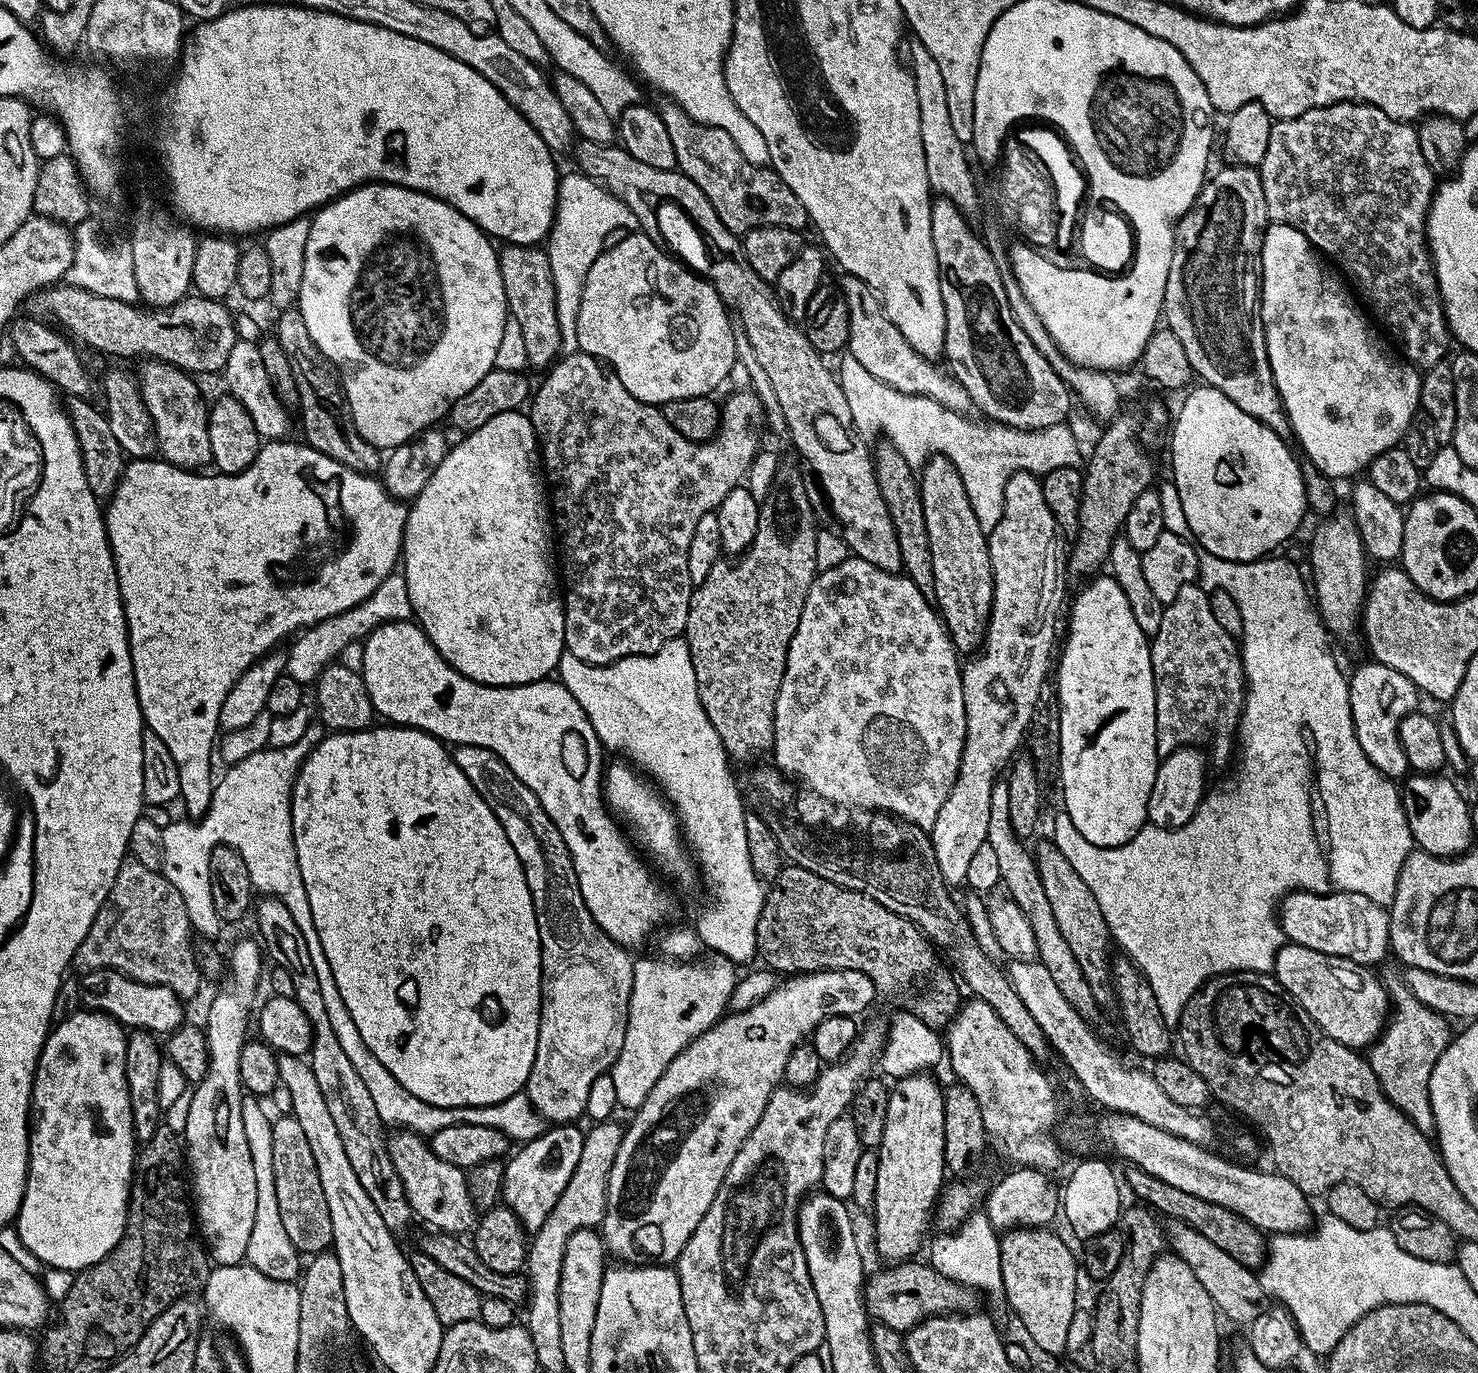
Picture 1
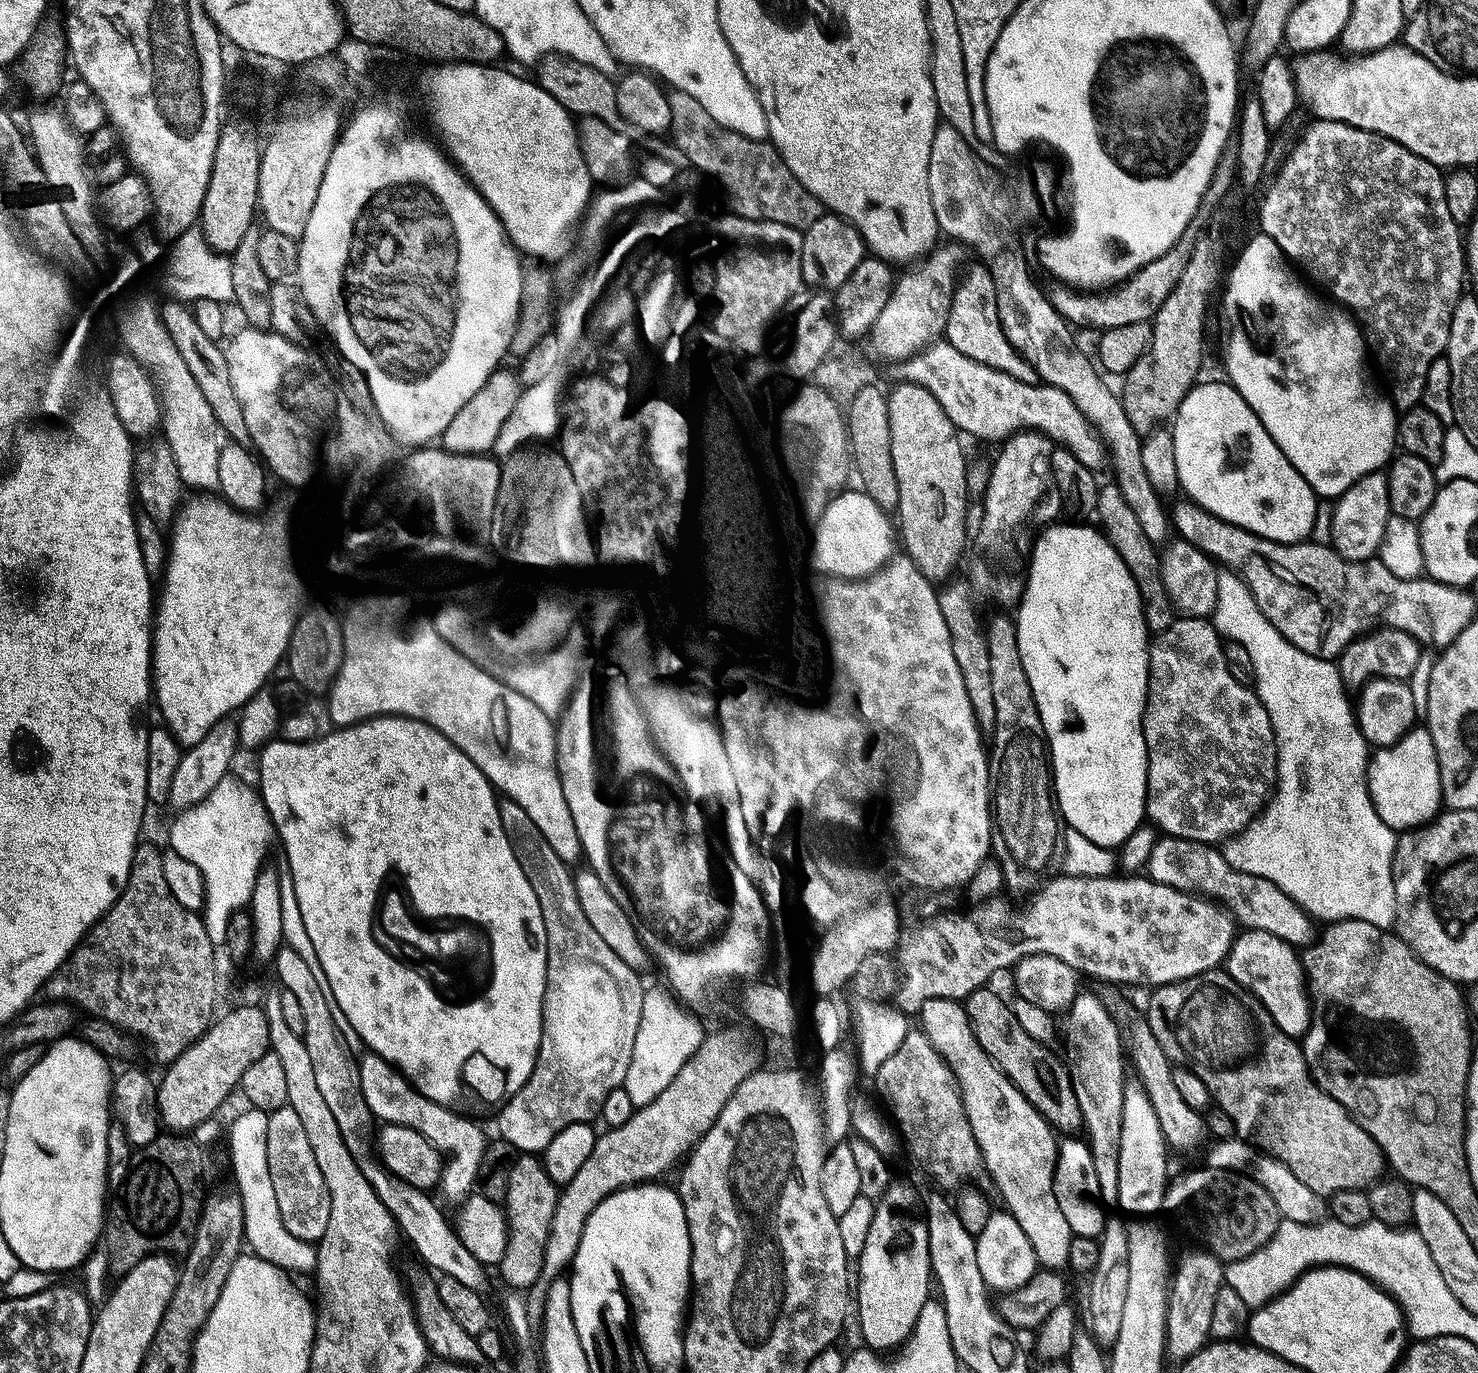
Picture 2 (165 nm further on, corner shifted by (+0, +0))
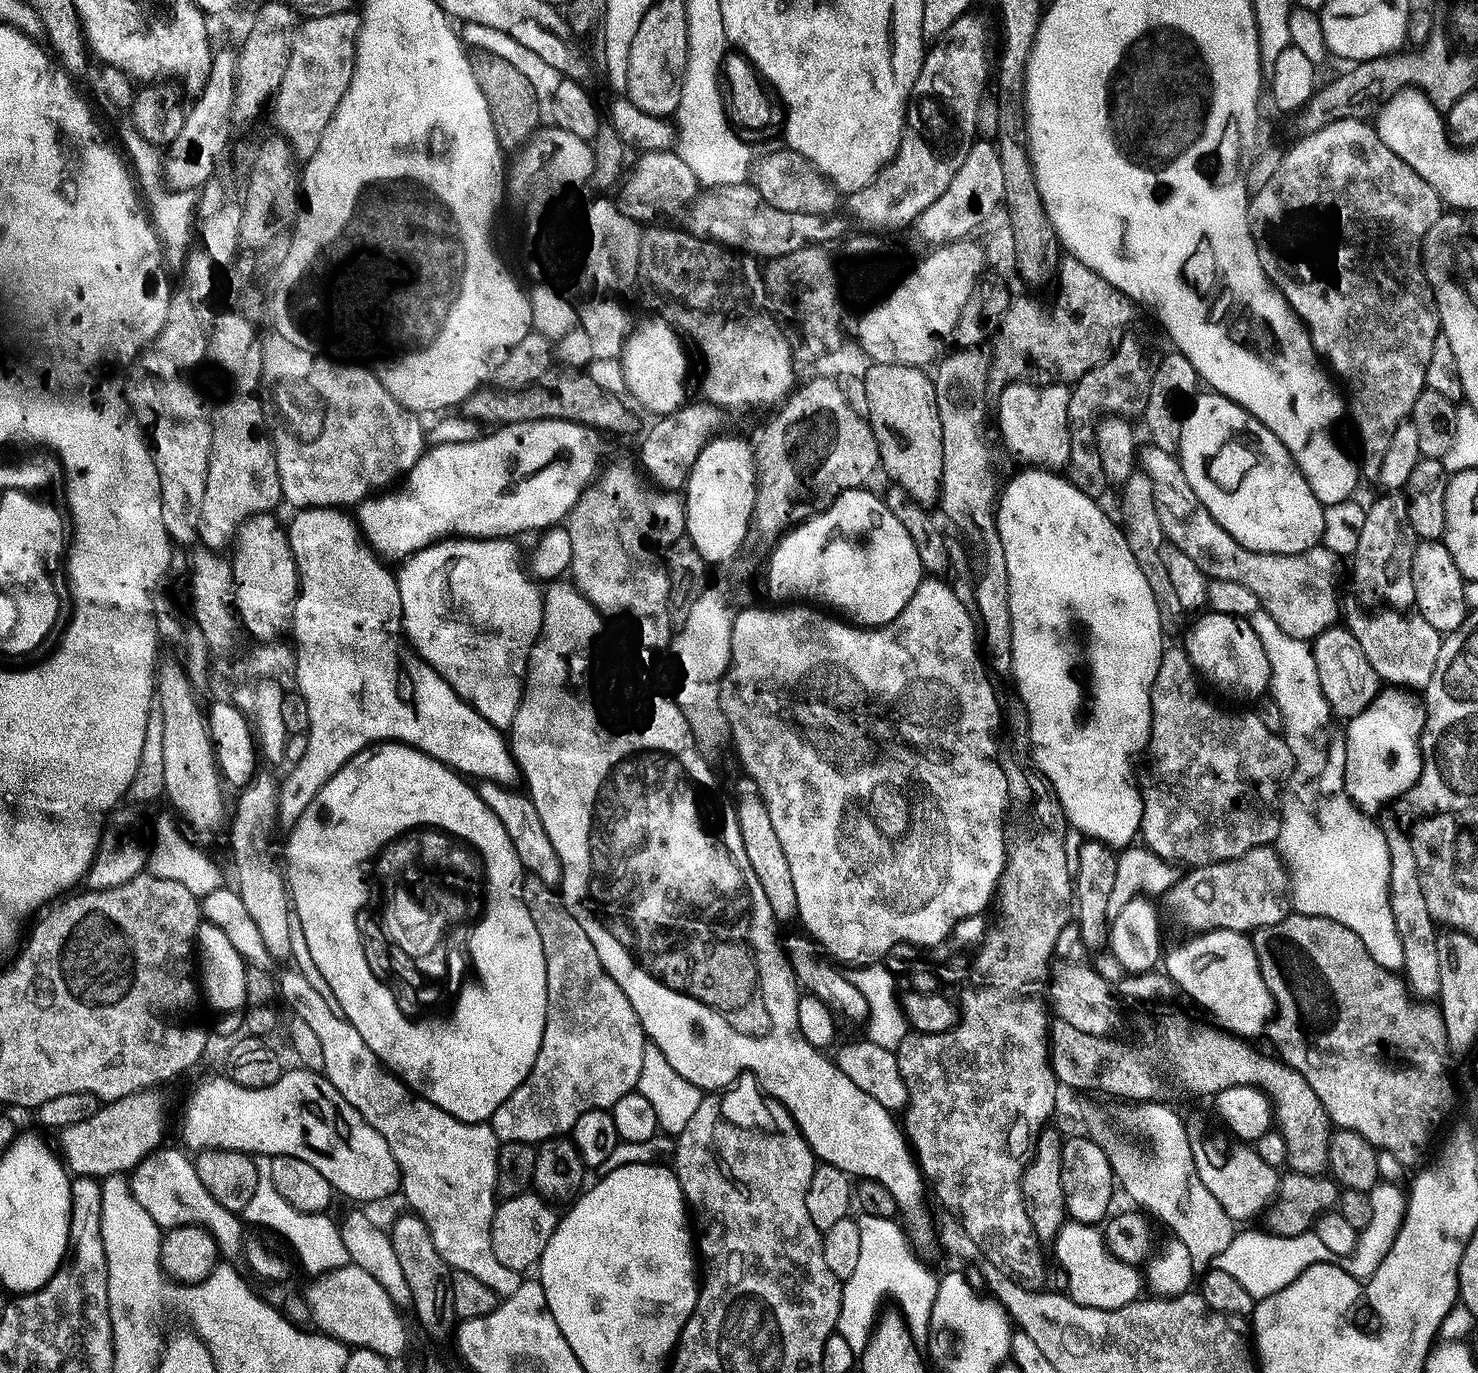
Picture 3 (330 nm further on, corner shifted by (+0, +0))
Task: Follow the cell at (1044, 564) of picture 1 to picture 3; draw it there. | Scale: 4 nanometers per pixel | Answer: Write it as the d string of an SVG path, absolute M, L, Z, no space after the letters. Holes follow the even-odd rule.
M1017 382L1008 385L999 393L1000 396L1000 432L1004 435L1004 444L1024 463L1024 466L1035 466L1040 470L1064 470L1067 469L1071 462L1071 434L1070 434L1070 400L1073 389L1067 383L1055 382L1056 384L1048 384L1049 382Z

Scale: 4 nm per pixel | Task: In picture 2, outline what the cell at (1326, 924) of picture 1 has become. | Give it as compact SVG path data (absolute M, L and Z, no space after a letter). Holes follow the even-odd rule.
M1157 839L1146 872L1155 884L1216 901L1232 913L1241 929L1274 934L1274 938L1293 946L1306 946L1313 941L1313 917L1300 908L1298 902L1291 900L1281 888L1274 886L1274 882L1234 870L1234 866L1226 862L1219 847L1189 840Z

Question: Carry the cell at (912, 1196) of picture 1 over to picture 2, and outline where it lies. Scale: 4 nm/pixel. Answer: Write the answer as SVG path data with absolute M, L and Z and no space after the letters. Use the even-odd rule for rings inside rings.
M900 1182L876 1204L874 1226L858 1261L858 1283L854 1288L854 1304L860 1307L860 1332L869 1349L877 1354L895 1353L903 1349L922 1318L922 1310L934 1292L930 1234L927 1223L908 1213L915 1196Z

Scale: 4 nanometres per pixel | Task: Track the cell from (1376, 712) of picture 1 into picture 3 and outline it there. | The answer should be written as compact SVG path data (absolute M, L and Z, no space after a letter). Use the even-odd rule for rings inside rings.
M1401 492L1385 493L1381 499L1367 509L1366 524L1362 538L1354 555L1356 562L1356 588L1368 600L1377 600L1378 605L1395 610L1412 610L1416 608L1414 588L1414 558L1418 541L1414 526L1410 526L1410 514L1407 495Z

